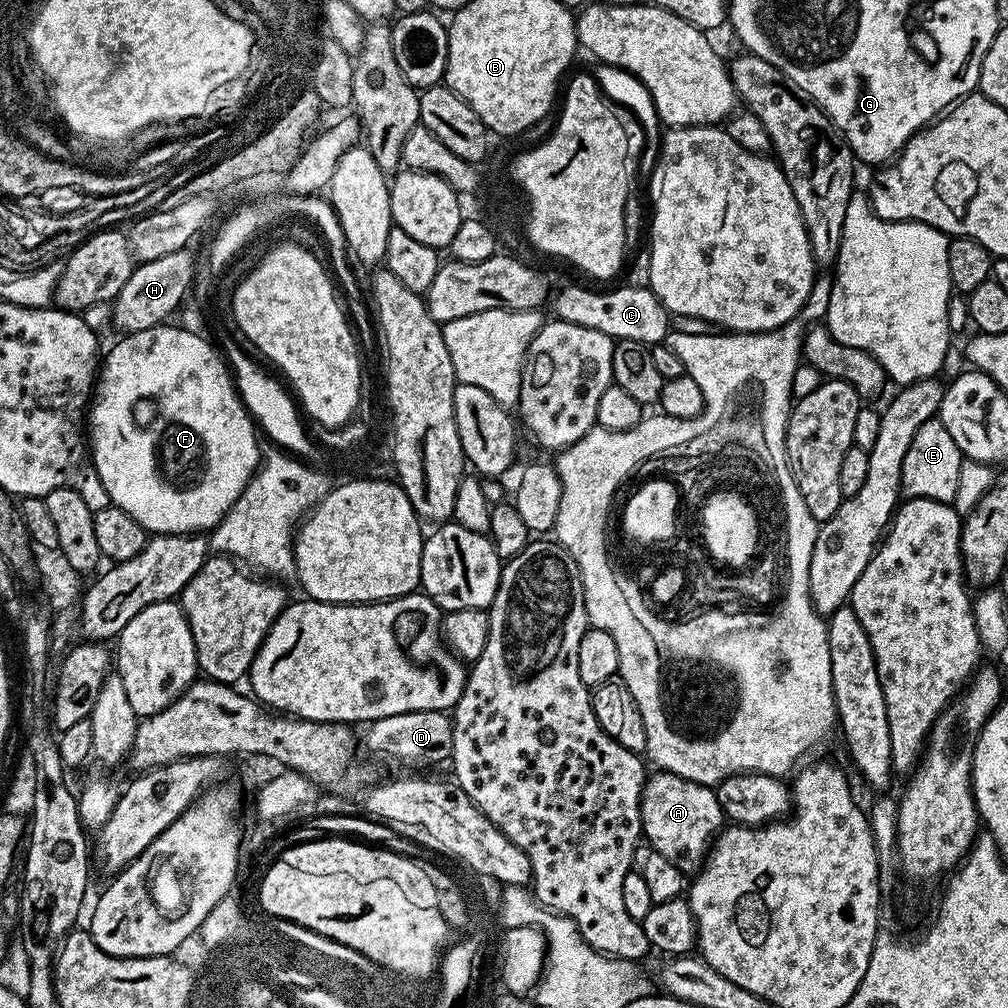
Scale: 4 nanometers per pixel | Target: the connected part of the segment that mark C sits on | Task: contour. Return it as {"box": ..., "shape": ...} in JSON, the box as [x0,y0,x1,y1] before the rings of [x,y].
{"box":[551,284,670,345],"shape":[[[572,284],[564,288],[551,301],[555,319],[574,322],[578,326],[590,326],[590,330],[602,330],[613,340],[633,340],[646,345],[663,344],[668,339],[670,313],[664,303],[652,292],[651,287],[612,288],[609,292],[591,292]]]}

